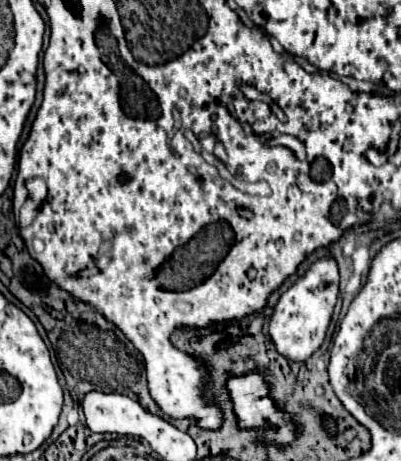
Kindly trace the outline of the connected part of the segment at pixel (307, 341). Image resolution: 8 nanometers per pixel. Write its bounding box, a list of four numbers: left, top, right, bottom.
[269,258,339,362]

